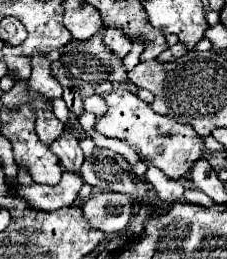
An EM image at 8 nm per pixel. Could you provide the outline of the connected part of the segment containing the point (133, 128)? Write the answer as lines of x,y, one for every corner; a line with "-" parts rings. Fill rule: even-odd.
115,89
111,95
105,95
105,101
109,105
109,113
101,119
97,119
95,129
105,137
115,137
121,141
127,141
147,165
157,165
169,179
181,179
189,173
193,163
201,159
203,155
203,141
197,137
195,129
191,125
181,125
165,115
159,115
141,101
137,95
125,89

